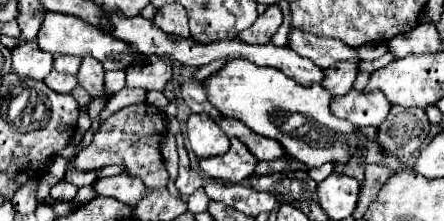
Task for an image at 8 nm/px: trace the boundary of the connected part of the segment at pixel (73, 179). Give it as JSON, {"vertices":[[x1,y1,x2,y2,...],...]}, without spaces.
{"vertices":[[69,164,69,166,67,166,67,170,65,170,65,180,81,188,81,186,89,186,93,180,97,180,97,174,81,172,81,170,77,170,77,168,73,168,73,166]]}

